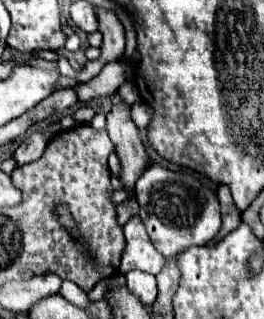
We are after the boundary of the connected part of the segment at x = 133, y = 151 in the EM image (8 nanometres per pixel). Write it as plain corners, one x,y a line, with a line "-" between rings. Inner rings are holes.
118,93
112,95
112,103
112,111
106,115
106,131
120,159
120,181
124,189
132,191
138,177
148,167
148,155
144,151
136,125
132,125
132,119
128,117
130,105
126,105

